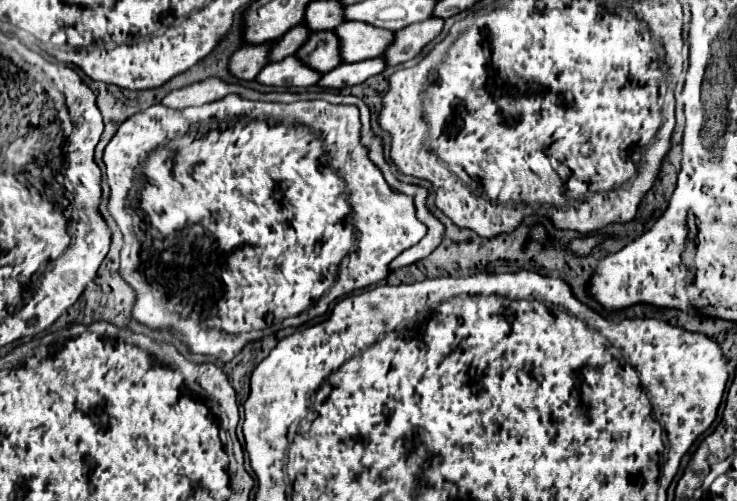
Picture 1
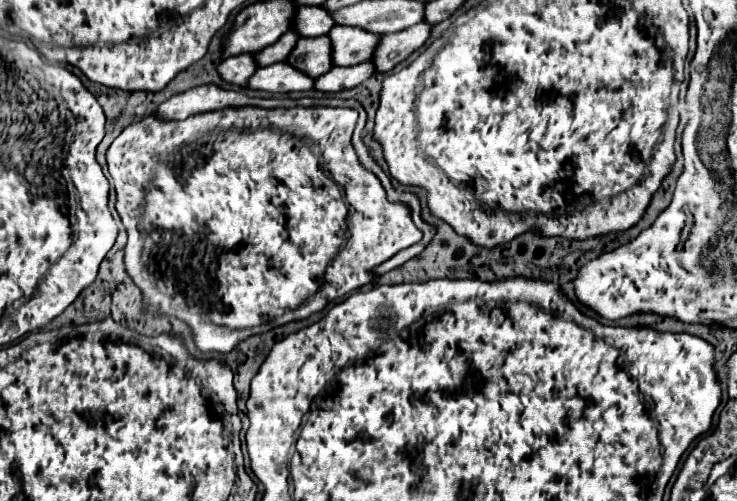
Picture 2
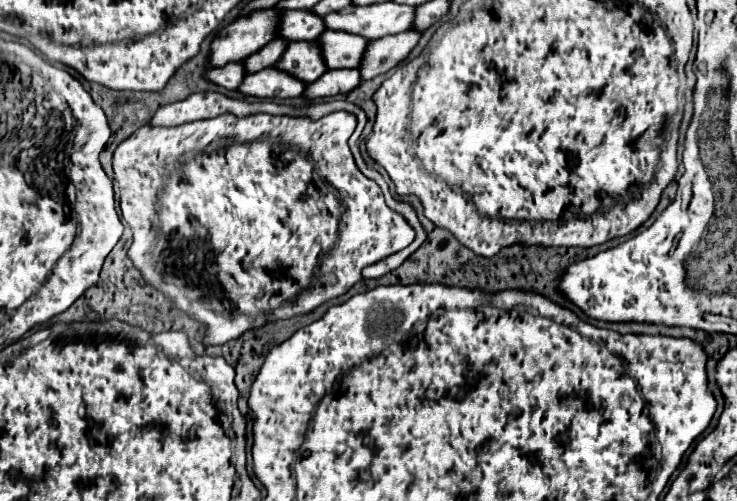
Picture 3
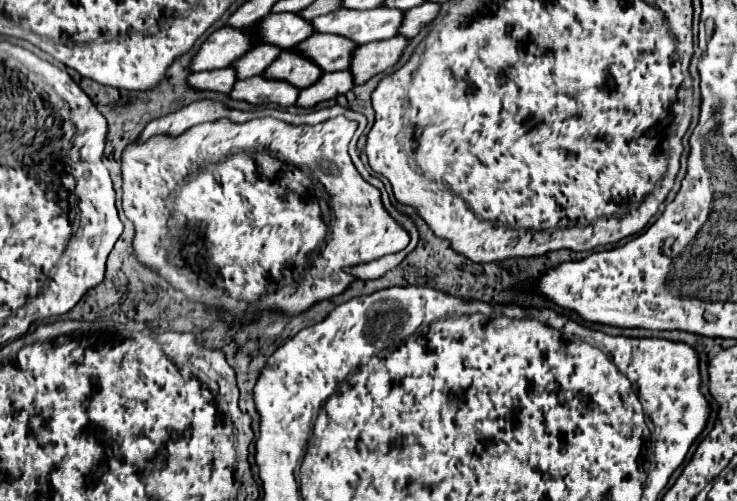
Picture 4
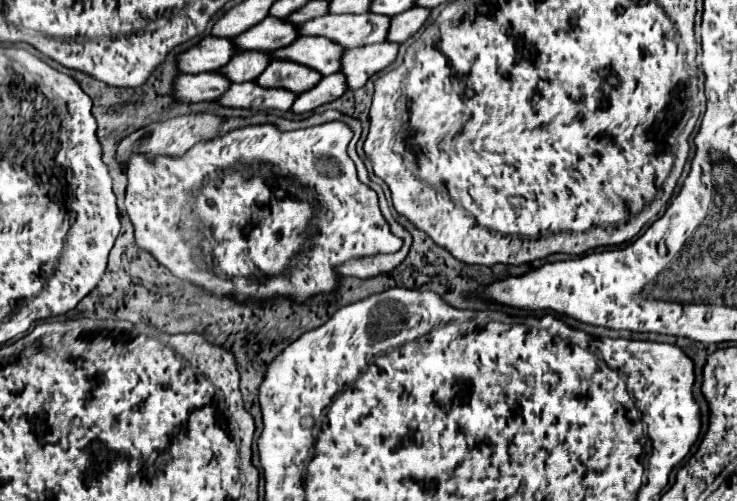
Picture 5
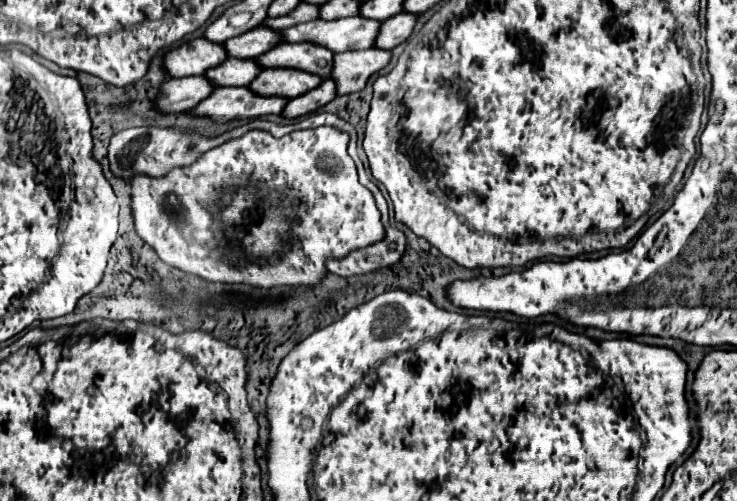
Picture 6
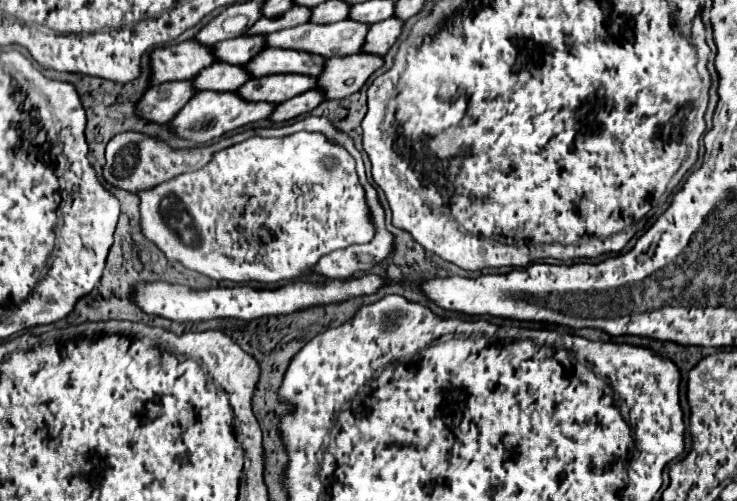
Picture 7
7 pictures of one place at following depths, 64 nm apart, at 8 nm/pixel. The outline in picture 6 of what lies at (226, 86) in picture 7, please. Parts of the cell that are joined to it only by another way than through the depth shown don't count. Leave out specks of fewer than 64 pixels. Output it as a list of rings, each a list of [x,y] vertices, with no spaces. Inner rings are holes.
[[[228,58],[224,60],[224,64],[208,70],[206,76],[212,80],[214,86],[248,86],[260,72],[262,68],[256,66],[256,58],[254,60]]]

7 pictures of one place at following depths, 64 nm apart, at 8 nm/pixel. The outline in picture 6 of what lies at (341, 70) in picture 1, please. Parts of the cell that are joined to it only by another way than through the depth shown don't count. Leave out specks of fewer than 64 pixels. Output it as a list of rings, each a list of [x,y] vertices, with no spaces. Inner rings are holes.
[[[326,78],[320,86],[316,86],[314,90],[292,98],[286,108],[284,108],[284,116],[286,118],[298,118],[298,116],[306,116],[310,112],[316,112],[320,106],[332,102],[338,96],[336,92],[336,82],[332,78]]]

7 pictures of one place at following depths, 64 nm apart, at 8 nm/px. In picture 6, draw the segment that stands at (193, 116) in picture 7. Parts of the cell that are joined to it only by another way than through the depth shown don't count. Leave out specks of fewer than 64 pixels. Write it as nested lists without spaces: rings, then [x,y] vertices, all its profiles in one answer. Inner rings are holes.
[[[224,86],[216,88],[206,100],[202,100],[196,108],[192,108],[192,112],[210,116],[214,122],[226,122],[236,118],[258,118],[266,114],[280,114],[286,104],[288,98],[256,96],[256,92],[252,92],[248,86],[242,88]]]

